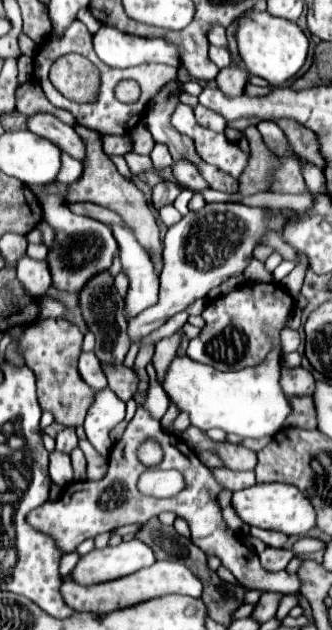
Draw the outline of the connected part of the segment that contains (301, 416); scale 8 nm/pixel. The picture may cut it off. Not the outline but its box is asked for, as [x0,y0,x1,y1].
[285,396,313,428]

